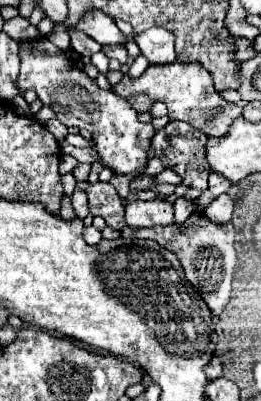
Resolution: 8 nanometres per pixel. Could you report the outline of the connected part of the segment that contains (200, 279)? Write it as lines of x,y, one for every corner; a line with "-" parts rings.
191,215
189,219
191,221
187,221
185,225
167,225
167,227
149,227
149,229
125,227
121,231
121,237
153,239
161,247
173,251
185,269
185,277
201,293
201,297
207,301
213,317
217,319
219,313
225,309
229,295
231,295
231,279
233,279
233,269
237,265
235,247
233,247
235,229
231,223
227,223
227,225
209,223
203,215

